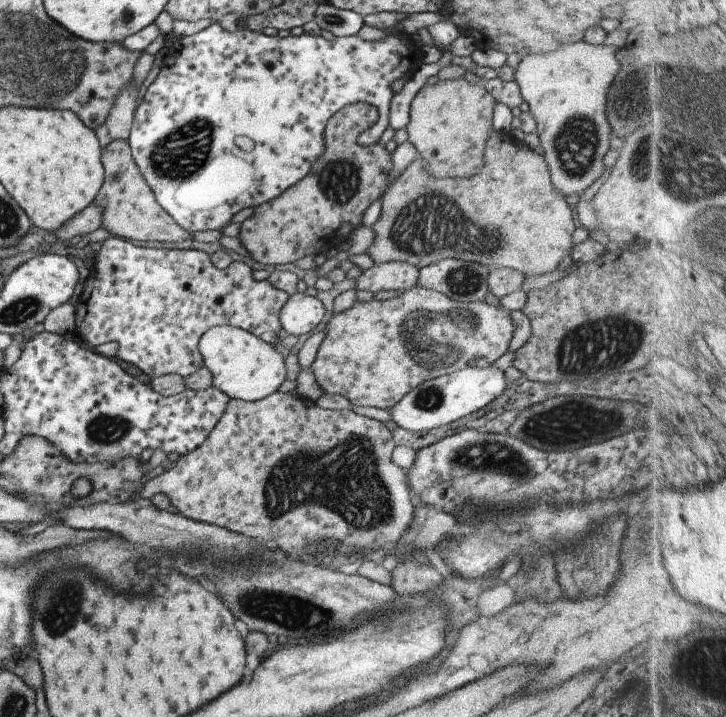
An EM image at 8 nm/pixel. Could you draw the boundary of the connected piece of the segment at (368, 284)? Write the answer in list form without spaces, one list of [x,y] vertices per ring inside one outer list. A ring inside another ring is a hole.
[[[391,261],[372,265],[370,268],[361,270],[361,274],[354,280],[354,288],[377,292],[378,290],[410,290],[418,284],[418,268],[407,263]]]

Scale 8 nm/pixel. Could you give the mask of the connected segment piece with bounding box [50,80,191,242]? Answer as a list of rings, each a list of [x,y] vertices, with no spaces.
[[[131,80],[130,84],[120,91],[114,100],[111,110],[108,112],[105,122],[94,132],[100,144],[100,157],[103,165],[103,180],[100,189],[89,206],[86,206],[81,212],[75,213],[69,220],[64,222],[64,225],[60,226],[60,229],[50,232],[58,241],[68,241],[73,236],[82,237],[85,234],[89,234],[89,232],[93,232],[93,230],[97,230],[99,227],[107,230],[109,234],[115,234],[115,236],[121,236],[121,238],[127,240],[135,240],[135,242],[145,242],[145,240],[151,240],[151,242],[153,240],[157,240],[157,242],[181,242],[191,239],[188,232],[183,227],[180,227],[156,201],[151,189],[147,186],[145,179],[139,172],[136,162],[133,162],[130,155],[130,146],[127,144],[127,138],[137,98],[137,91],[135,91],[135,88],[132,88],[132,85]]]

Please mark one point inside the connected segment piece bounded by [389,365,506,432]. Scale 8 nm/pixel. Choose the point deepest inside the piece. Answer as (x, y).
(436, 402)

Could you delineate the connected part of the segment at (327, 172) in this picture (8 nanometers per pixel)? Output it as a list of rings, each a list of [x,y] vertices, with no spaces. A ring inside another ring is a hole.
[[[353,102],[339,110],[327,120],[323,128],[323,152],[313,162],[309,172],[294,185],[285,189],[274,199],[261,203],[252,210],[252,214],[242,220],[236,237],[240,245],[249,253],[251,260],[263,266],[281,266],[289,264],[303,256],[314,256],[319,252],[336,232],[345,230],[352,232],[361,223],[363,212],[373,200],[382,196],[386,189],[387,176],[391,172],[391,153],[385,150],[383,143],[361,145],[357,138],[363,131],[371,127],[377,119],[377,109],[366,102]]]

